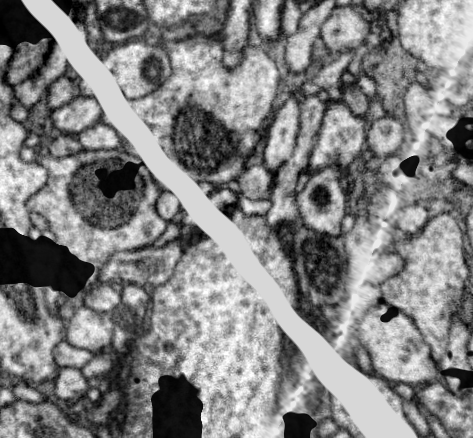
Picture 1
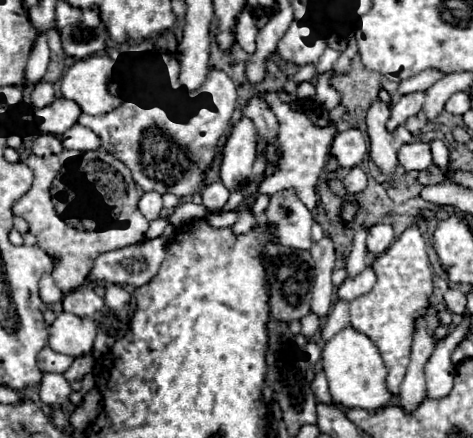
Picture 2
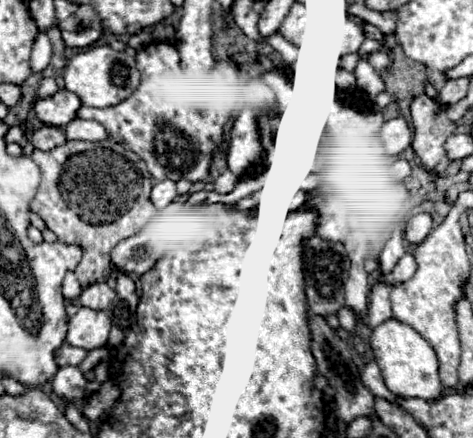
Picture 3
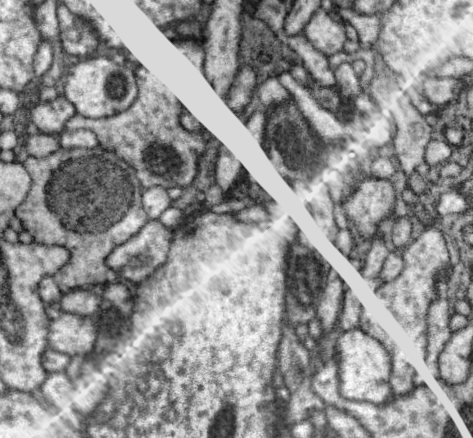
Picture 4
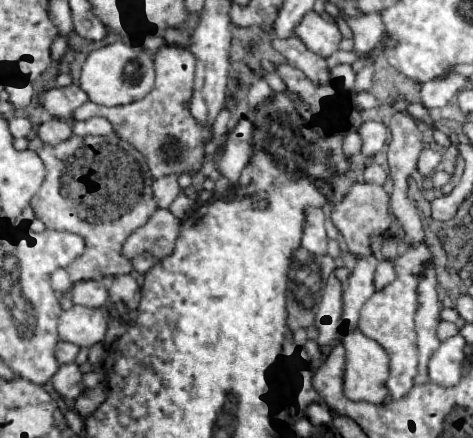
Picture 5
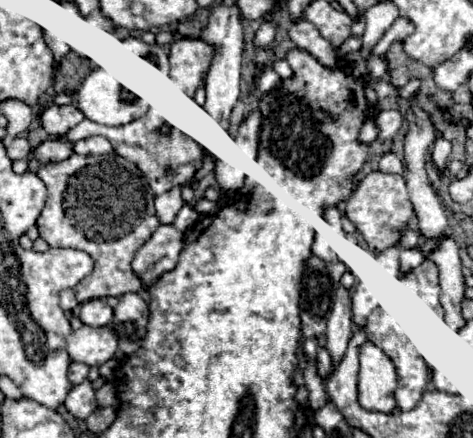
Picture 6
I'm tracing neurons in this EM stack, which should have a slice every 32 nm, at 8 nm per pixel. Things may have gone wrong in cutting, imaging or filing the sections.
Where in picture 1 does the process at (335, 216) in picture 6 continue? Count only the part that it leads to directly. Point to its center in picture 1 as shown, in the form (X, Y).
(322, 204)

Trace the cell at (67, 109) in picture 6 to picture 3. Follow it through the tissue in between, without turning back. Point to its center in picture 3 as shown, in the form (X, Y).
(59, 111)

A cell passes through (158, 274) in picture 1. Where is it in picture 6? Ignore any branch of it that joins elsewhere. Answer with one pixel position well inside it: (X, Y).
(161, 253)

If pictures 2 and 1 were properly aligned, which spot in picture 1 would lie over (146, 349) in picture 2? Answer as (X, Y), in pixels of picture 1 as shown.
(165, 346)

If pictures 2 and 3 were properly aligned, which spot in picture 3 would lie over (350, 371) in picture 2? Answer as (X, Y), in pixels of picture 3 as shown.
(403, 362)

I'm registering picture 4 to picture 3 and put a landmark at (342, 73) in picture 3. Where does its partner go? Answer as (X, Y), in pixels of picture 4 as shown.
(325, 74)

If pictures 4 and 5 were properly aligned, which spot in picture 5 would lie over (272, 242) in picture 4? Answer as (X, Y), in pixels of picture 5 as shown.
(274, 246)

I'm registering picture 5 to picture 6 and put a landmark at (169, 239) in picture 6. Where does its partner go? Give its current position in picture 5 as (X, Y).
(166, 221)

